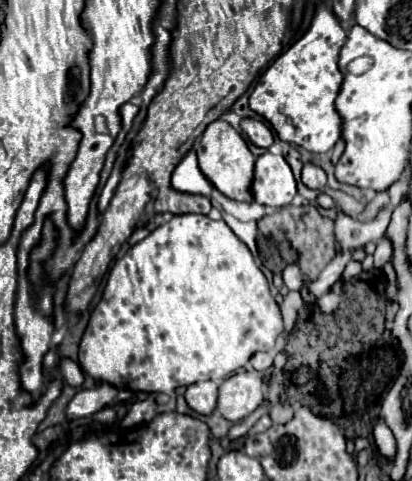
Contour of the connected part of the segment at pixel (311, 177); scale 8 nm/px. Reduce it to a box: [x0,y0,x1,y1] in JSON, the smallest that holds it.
[301,164,327,190]

